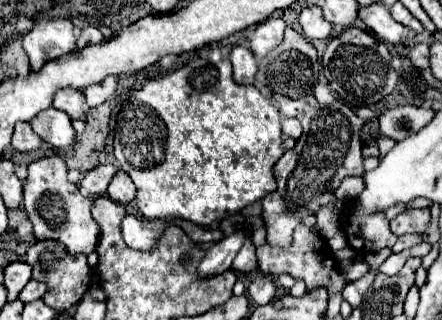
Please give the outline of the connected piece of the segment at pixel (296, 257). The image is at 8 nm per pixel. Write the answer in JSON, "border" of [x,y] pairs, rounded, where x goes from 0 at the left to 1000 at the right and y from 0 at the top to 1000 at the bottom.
{"border":[[[674,703],[665,716],[665,734],[661,734],[661,766],[647,772],[647,778],[633,778],[633,772],[620,772],[620,766],[588,766],[579,778],[579,803],[584,803],[584,822],[588,822],[588,847],[597,859],[629,859],[629,853],[652,853],[661,866],[679,866],[688,872],[692,884],[692,903],[710,903],[710,897],[724,897],[733,891],[747,916],[760,916],[760,909],[774,909],[783,878],[774,872],[769,859],[769,834],[765,834],[765,816],[751,791],[742,791],[738,766],[733,766],[733,747],[724,741],[710,741],[701,728],[701,716],[692,703]]]}

